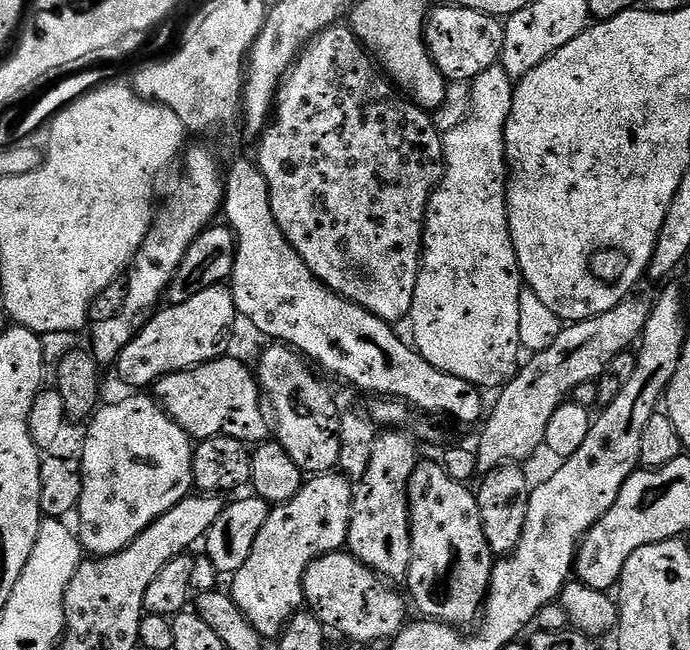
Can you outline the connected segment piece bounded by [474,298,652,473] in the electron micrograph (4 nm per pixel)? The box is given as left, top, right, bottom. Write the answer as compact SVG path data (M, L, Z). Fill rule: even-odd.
M626 299L606 314L569 323L549 348L535 353L529 359L532 361L528 365L525 363L499 389L500 397L493 408L491 405L479 429L480 441L474 444L476 466L481 473L492 472L503 464L523 465L523 460L530 459L539 448L545 447L546 426L550 426L550 418L557 408L571 397L578 386L599 381L612 359L619 352L629 351L643 336L652 304L636 299Z

